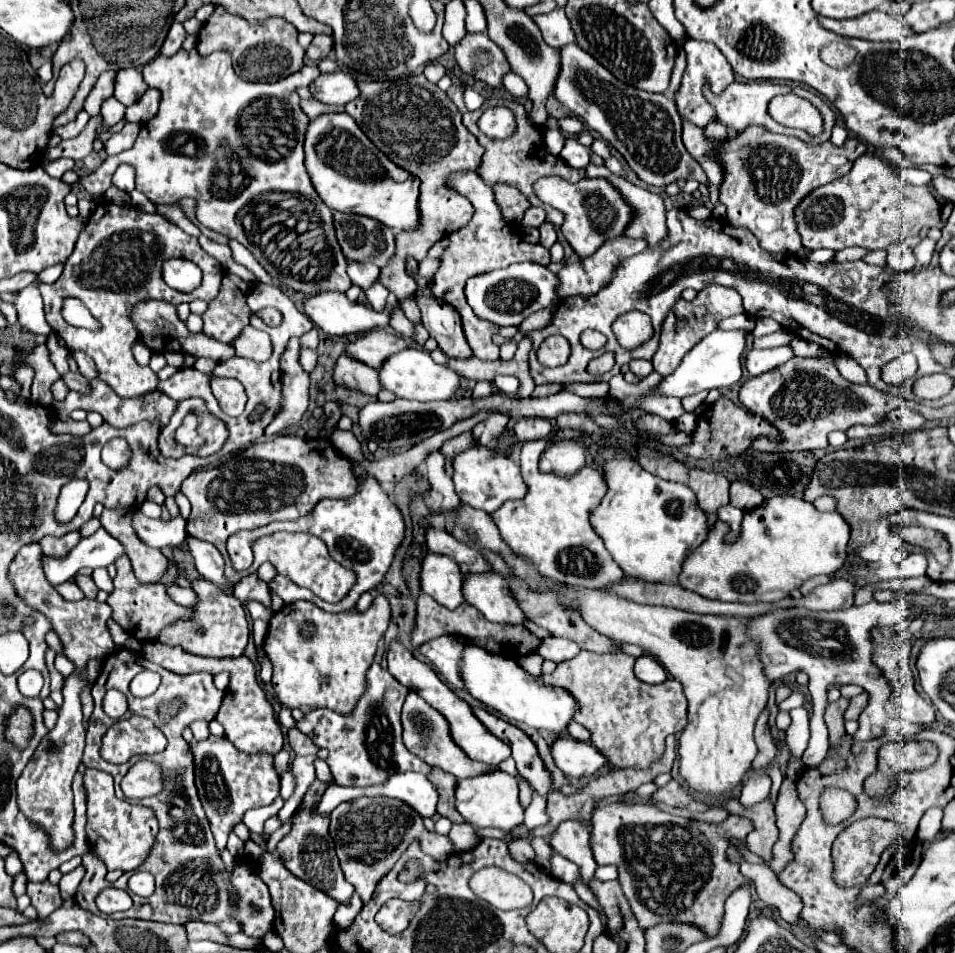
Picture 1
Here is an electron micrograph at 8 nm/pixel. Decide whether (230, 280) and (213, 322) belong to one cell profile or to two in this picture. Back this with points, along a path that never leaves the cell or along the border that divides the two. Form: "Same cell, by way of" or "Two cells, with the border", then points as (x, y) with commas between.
Same cell, by way of (225, 303)

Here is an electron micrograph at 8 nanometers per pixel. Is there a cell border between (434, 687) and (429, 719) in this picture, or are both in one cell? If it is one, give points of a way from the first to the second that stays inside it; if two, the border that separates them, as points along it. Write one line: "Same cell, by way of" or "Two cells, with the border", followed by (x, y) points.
Two cells, with the border (409, 689), (415, 690), (430, 706), (433, 706), (433, 709), (438, 710), (438, 712), (441, 712), (446, 717), (453, 741), (469, 757)

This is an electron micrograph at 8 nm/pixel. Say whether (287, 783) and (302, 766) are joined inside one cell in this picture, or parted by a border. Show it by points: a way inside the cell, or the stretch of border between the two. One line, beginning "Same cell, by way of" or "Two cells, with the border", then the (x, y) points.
Two cells, with the border (285, 802), (292, 796), (292, 792), (294, 792), (296, 787), (294, 776), (292, 776), (292, 772), (289, 770)

